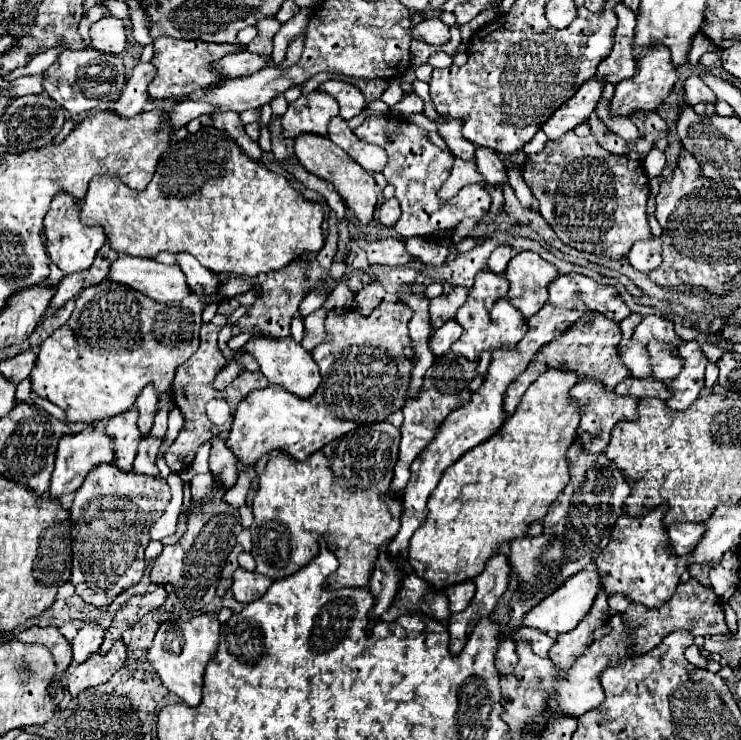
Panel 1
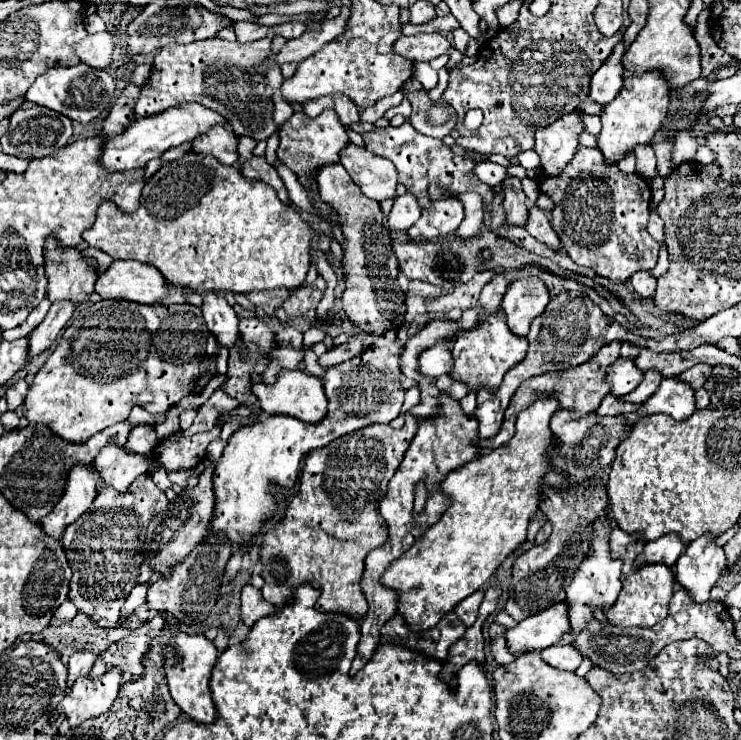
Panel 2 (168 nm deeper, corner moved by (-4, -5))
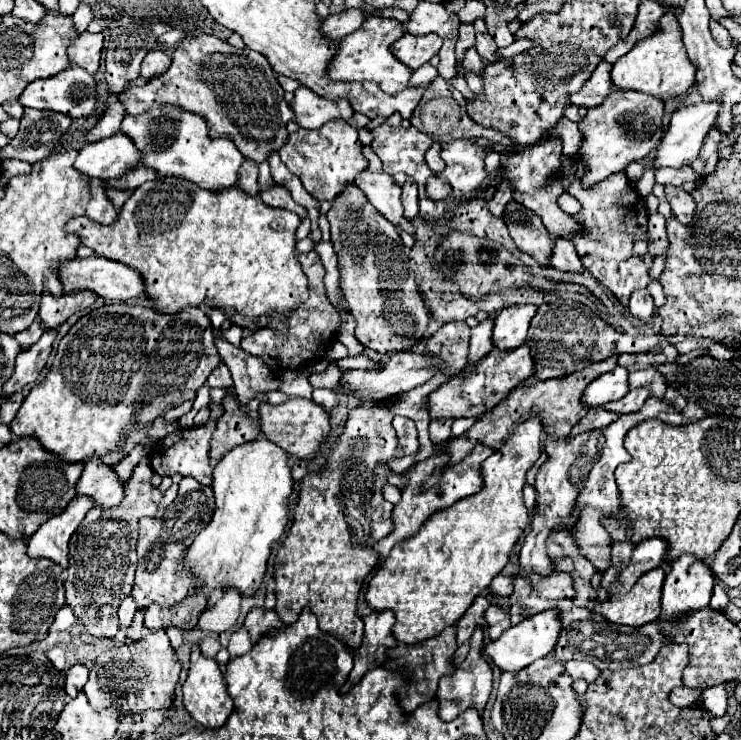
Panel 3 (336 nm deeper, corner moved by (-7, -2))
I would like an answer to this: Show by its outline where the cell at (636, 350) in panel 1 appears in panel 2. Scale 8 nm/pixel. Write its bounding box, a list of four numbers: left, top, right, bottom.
[607,357,641,395]

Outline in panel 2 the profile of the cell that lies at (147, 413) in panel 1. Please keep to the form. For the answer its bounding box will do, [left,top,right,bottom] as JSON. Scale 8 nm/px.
[125,425,157,455]

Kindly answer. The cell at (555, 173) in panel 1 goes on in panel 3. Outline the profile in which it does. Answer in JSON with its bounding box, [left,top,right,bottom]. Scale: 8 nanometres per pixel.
[568,172,654,308]

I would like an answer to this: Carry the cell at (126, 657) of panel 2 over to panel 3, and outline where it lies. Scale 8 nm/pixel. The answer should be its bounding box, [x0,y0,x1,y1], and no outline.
[84,630,182,714]

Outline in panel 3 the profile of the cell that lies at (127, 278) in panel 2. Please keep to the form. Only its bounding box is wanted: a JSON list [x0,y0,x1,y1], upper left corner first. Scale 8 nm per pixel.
[56,256,144,300]

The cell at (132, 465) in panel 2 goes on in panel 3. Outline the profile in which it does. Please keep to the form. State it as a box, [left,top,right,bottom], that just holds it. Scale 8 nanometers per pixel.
[76,458,124,510]

